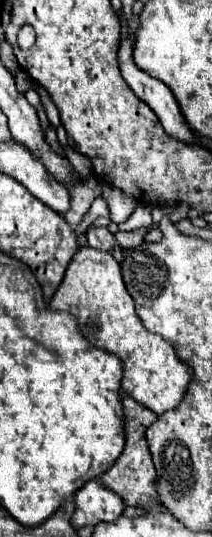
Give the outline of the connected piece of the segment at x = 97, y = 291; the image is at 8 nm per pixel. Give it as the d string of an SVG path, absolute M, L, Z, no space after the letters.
M79 247L65 271L63 283L49 303L49 309L73 313L79 319L81 333L91 345L111 351L123 361L121 389L139 405L159 415L173 409L185 395L191 381L189 365L177 357L171 341L165 341L163 337L157 337L157 333L149 333L149 329L145 329L121 279L119 263L111 253L93 247Z

